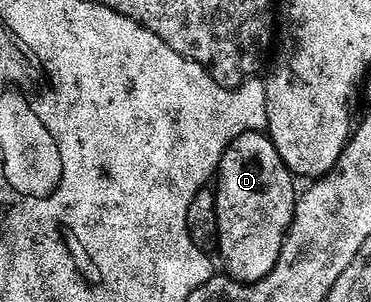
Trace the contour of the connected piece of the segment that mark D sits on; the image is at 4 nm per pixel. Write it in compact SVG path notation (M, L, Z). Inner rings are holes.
M266 132L241 135L225 151L223 162L219 164L215 189L219 224L218 256L223 257L223 265L227 268L224 269L226 276L232 281L240 281L243 285L255 285L261 279L270 277L273 267L277 267L277 259L281 255L284 243L287 242L287 232L291 230L295 218L295 184L296 178L281 159L277 147Z

